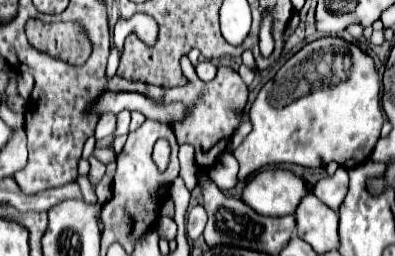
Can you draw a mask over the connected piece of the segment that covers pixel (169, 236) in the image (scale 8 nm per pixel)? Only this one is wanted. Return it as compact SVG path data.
M162 216L162 218L156 222L156 230L158 230L160 238L166 238L166 240L174 240L174 238L176 238L176 222L174 222L172 218Z

